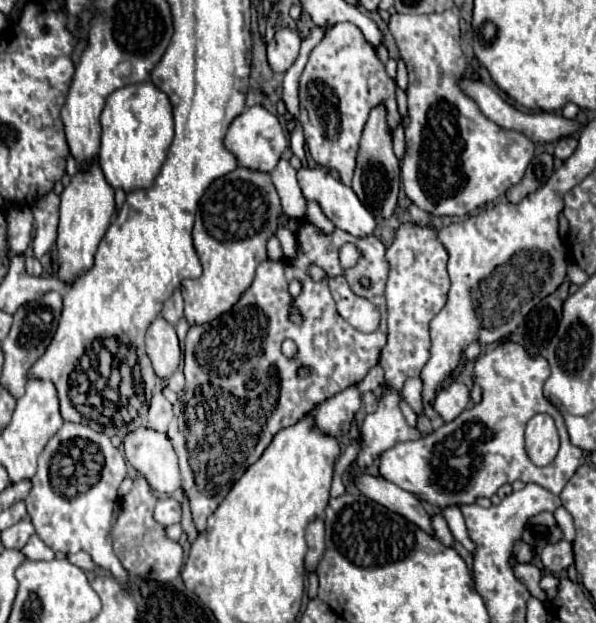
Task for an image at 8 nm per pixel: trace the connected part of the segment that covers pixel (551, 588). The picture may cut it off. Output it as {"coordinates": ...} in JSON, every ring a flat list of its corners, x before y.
{"coordinates":[[544,575,542,581,540,581,540,587,542,587,544,593,546,593,546,603,550,603,550,601,556,597,556,593,558,593,558,577,554,577,554,575]]}

